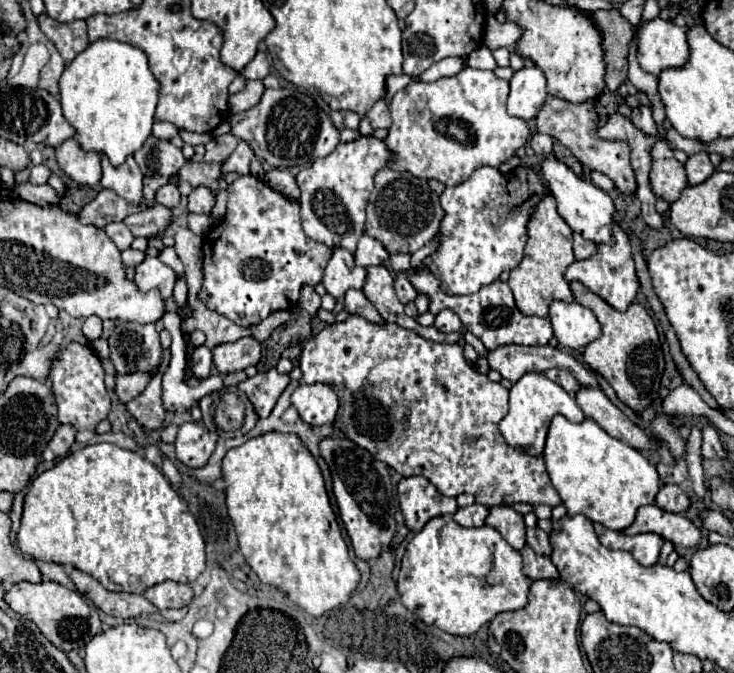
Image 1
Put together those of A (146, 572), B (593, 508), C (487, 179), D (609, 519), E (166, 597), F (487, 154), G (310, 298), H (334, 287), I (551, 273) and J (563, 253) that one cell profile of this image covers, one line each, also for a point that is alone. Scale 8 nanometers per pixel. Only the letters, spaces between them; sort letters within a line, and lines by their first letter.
A
B D
C
E
F
G
H
I J

